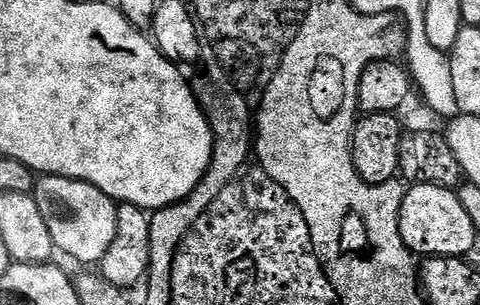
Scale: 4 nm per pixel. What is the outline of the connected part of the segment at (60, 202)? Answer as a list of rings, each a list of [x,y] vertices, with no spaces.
[[[44,176],[37,177],[34,191],[32,193],[36,206],[40,206],[40,215],[44,218],[44,223],[52,233],[52,242],[59,253],[71,256],[74,260],[86,264],[82,266],[97,265],[108,254],[108,246],[112,246],[112,238],[116,238],[116,214],[118,204],[105,196],[96,186],[88,182],[80,182],[72,178],[63,176]]]

